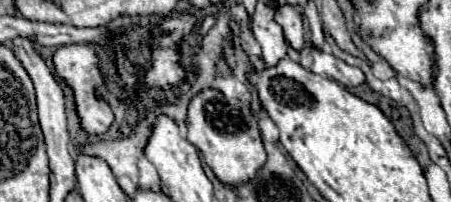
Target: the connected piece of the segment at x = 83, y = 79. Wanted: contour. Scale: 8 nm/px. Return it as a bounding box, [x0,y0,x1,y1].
[52,44,114,136]

